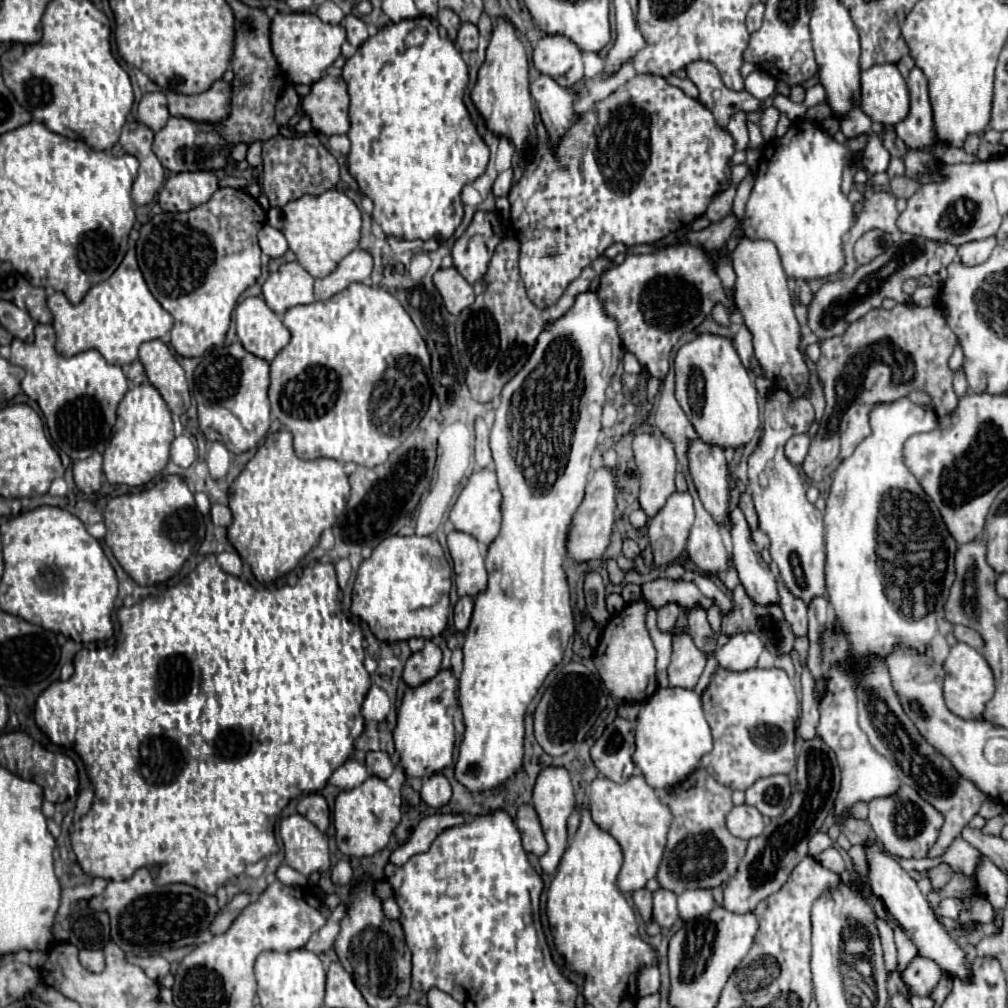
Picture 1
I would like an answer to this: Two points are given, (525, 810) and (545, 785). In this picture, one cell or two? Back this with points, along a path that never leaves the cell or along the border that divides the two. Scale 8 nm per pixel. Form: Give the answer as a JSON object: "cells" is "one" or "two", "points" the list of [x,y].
{"cells":"two","points":[[531,803],[538,813],[548,845],[546,853],[542,854],[539,858]]}

